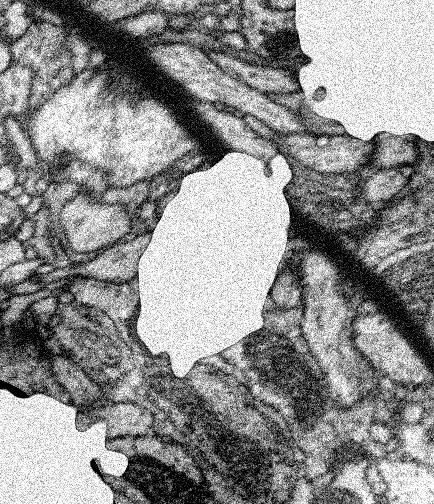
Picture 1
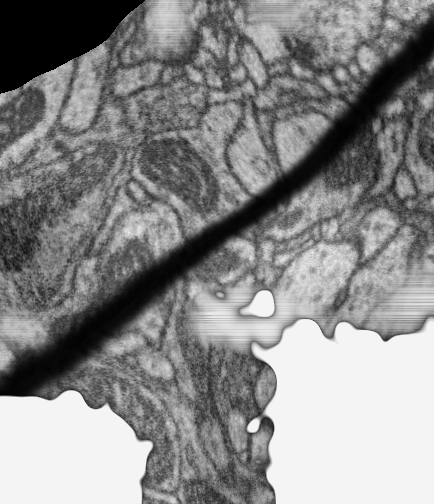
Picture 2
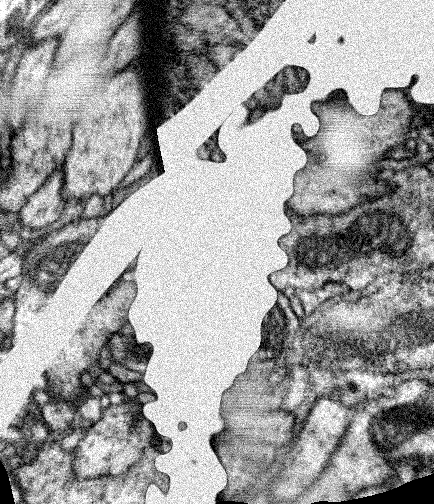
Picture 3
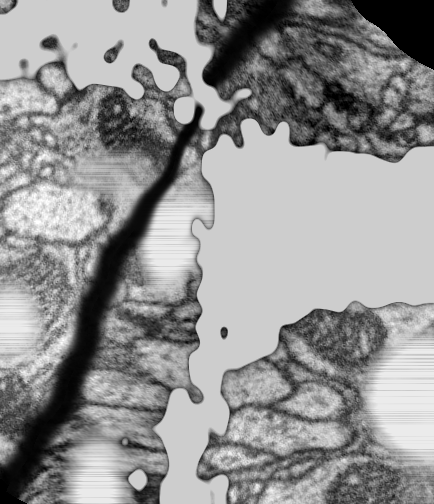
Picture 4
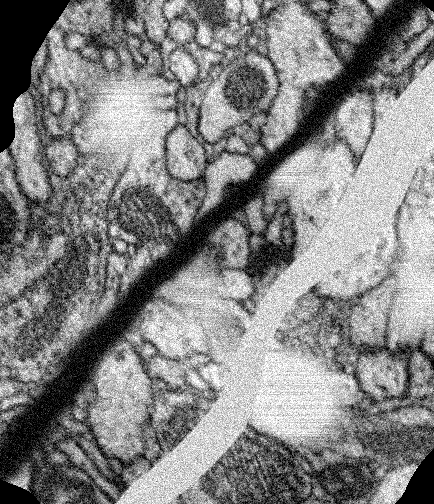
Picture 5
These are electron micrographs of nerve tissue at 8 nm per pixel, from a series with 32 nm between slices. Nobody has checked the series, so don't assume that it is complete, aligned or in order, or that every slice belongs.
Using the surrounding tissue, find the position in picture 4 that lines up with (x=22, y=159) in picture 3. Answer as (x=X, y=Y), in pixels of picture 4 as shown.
(x=285, y=442)

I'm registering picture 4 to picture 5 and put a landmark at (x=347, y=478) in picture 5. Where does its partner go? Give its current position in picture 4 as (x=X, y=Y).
(x=12, y=404)

